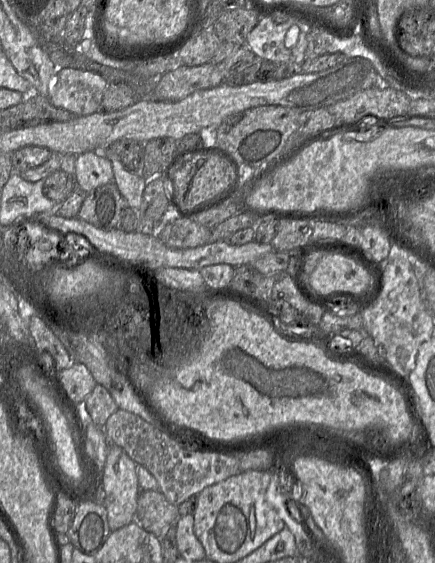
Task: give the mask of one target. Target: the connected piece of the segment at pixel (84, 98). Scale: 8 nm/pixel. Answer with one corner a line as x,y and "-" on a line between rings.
58,68
55,92
50,102
75,117
91,115
101,110
104,92
109,82
99,73
76,68

